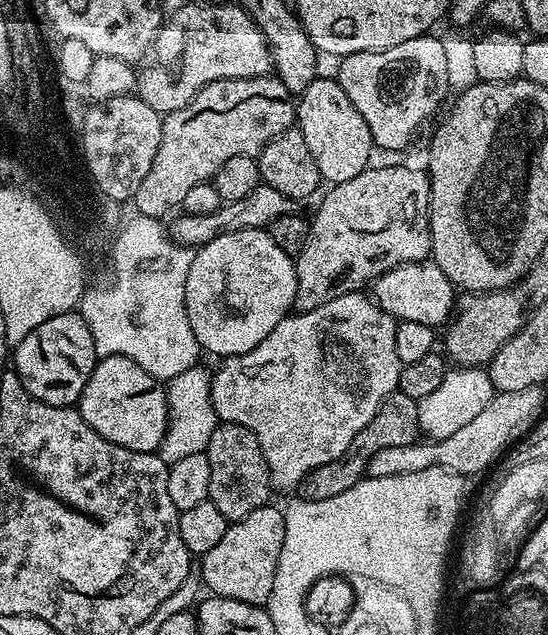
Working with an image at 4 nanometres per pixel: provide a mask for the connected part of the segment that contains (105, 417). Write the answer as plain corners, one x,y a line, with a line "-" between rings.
108,356
98,358
94,363
92,376
88,376
88,384
84,384
84,392
78,397
76,409
80,416
104,440
112,444
120,444
120,448
128,448
132,452
155,453
161,447
166,427
170,425
170,409
166,403
166,391
159,379
153,378
140,364
128,360
124,356

